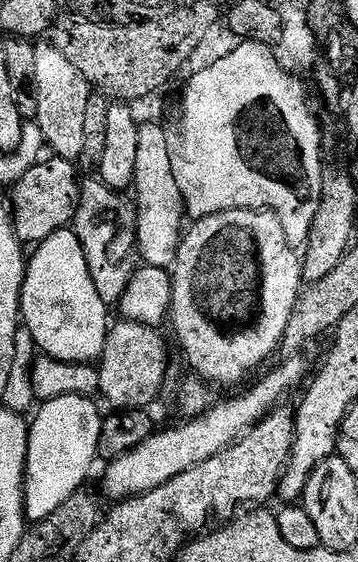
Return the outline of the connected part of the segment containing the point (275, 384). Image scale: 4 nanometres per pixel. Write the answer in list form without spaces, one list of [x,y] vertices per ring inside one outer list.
[[[300,354],[289,355],[288,361],[281,368],[262,377],[245,396],[236,396],[233,400],[224,400],[218,405],[215,403],[203,415],[184,422],[181,428],[168,428],[165,432],[153,431],[152,436],[142,442],[142,446],[138,446],[130,454],[122,454],[105,467],[108,469],[104,472],[103,495],[108,495],[112,502],[141,496],[144,492],[170,482],[170,478],[178,478],[178,474],[214,458],[214,454],[222,454],[222,450],[232,447],[273,411],[287,392],[294,391],[303,382],[304,375],[306,380],[309,372],[304,358]]]

